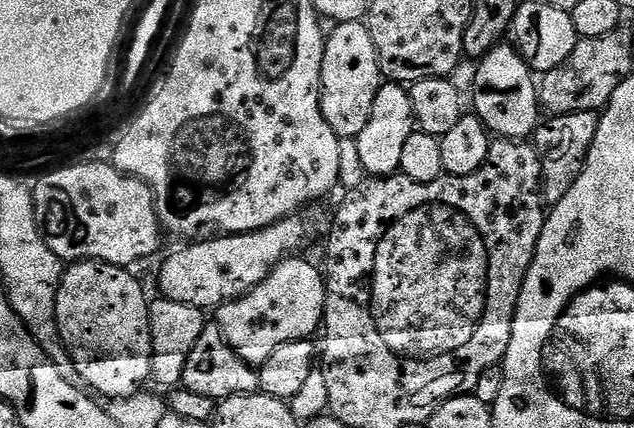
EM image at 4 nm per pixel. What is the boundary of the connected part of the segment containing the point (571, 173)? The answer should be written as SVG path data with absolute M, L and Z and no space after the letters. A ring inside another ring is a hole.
M596 112L568 113L562 117L553 117L549 122L538 124L535 130L535 148L541 161L541 200L546 206L552 207L575 187L575 179L589 158L591 143L595 143L597 128L601 122Z

